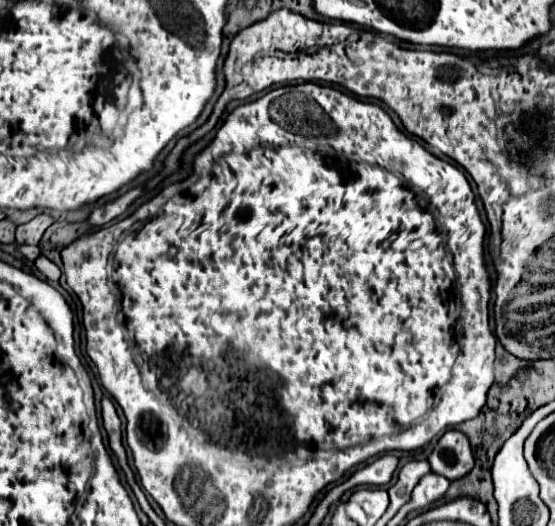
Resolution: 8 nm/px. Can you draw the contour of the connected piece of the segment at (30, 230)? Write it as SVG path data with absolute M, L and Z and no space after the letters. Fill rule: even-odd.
M39 214L31 222L17 226L17 244L39 244L43 232L49 226L51 226L51 218L47 214Z

